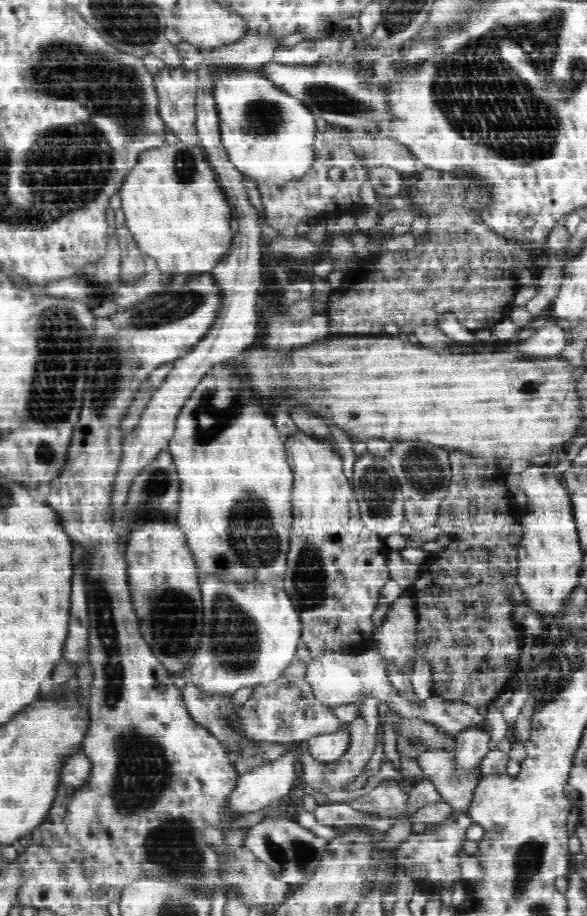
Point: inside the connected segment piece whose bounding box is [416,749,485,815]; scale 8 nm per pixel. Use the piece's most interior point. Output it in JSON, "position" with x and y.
{"position":[456,786]}

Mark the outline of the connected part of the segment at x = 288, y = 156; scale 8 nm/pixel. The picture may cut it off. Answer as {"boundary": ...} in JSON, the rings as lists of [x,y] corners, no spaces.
{"boundary":[[[258,71],[224,73],[214,89],[220,143],[230,162],[262,182],[288,182],[311,168],[317,125],[304,103],[264,79]]]}

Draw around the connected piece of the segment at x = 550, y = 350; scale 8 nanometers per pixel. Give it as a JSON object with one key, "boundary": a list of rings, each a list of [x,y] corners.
{"boundary":[[[544,326],[516,346],[516,350],[526,358],[554,358],[566,346],[566,336],[560,326]]]}

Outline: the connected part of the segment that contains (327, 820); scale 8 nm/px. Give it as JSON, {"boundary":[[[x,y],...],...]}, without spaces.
{"boundary":[[[348,802],[324,803],[318,805],[313,812],[315,819],[324,826],[338,829],[349,827],[367,828],[367,830],[380,830],[383,834],[392,826],[393,817],[384,815],[362,814],[350,807]]]}

